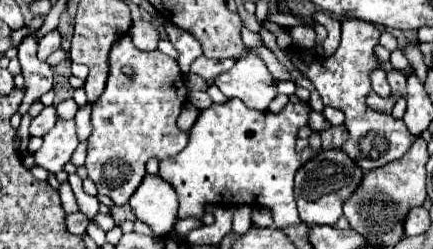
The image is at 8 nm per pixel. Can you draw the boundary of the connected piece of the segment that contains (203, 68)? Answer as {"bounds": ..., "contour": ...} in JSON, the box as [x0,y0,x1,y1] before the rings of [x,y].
{"bounds":[192,56,234,82],"contour":[[[200,56],[194,64],[192,64],[192,70],[194,74],[202,76],[206,82],[214,80],[218,74],[230,70],[230,66],[234,66],[234,60],[232,58],[226,58],[226,60],[210,60],[206,56]]]}

